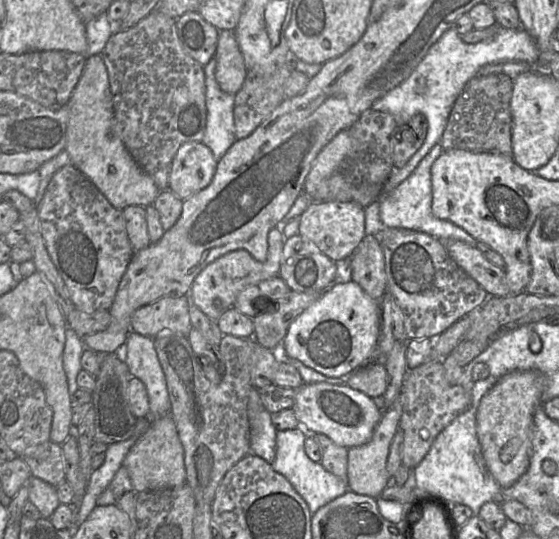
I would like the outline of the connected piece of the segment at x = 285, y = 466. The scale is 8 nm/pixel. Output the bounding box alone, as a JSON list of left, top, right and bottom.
[271,426,349,514]

